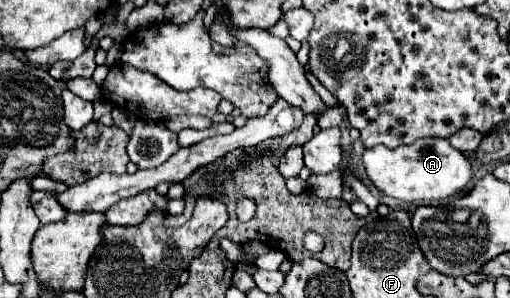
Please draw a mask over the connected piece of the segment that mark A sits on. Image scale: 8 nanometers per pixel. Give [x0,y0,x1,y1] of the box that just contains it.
[364,137,472,203]

